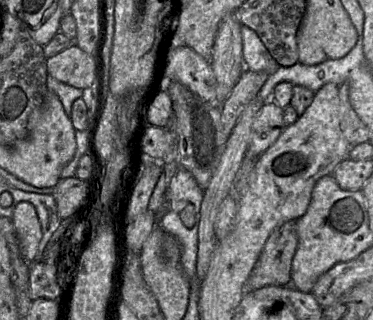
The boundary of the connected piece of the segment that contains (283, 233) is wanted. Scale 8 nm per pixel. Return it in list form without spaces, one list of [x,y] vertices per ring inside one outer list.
[[[296,220],[276,226],[247,280],[247,290],[269,285],[290,285],[292,261],[298,246]]]

